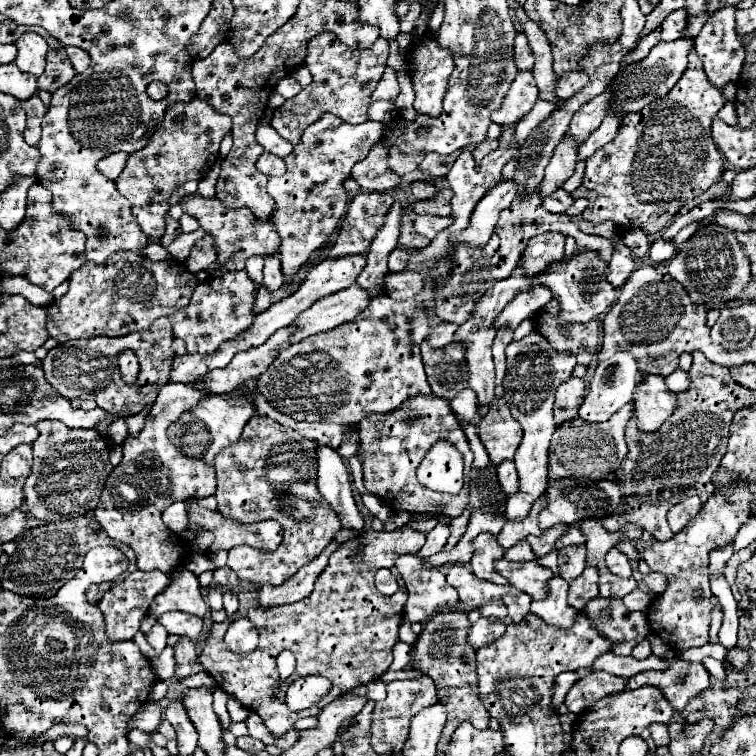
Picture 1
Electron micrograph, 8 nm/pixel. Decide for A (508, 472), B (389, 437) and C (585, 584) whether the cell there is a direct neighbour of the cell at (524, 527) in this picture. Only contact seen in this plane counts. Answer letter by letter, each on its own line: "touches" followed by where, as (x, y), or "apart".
A: apart
B: apart
C: apart

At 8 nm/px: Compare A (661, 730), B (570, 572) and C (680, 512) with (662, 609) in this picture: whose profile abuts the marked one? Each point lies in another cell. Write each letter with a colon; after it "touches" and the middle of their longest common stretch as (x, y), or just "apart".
A: apart
B: apart
C: touches (690, 519)

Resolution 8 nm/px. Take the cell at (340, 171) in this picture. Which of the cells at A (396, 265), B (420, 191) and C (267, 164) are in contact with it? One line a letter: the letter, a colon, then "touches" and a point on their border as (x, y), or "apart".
A: apart
B: apart
C: touches (283, 172)

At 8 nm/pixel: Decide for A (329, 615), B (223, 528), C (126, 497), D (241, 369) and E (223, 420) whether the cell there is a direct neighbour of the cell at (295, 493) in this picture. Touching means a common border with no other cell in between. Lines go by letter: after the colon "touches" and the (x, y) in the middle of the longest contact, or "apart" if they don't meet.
A: touches (250, 584)
B: touches (254, 523)
C: touches (216, 479)
D: apart
E: touches (237, 440)

